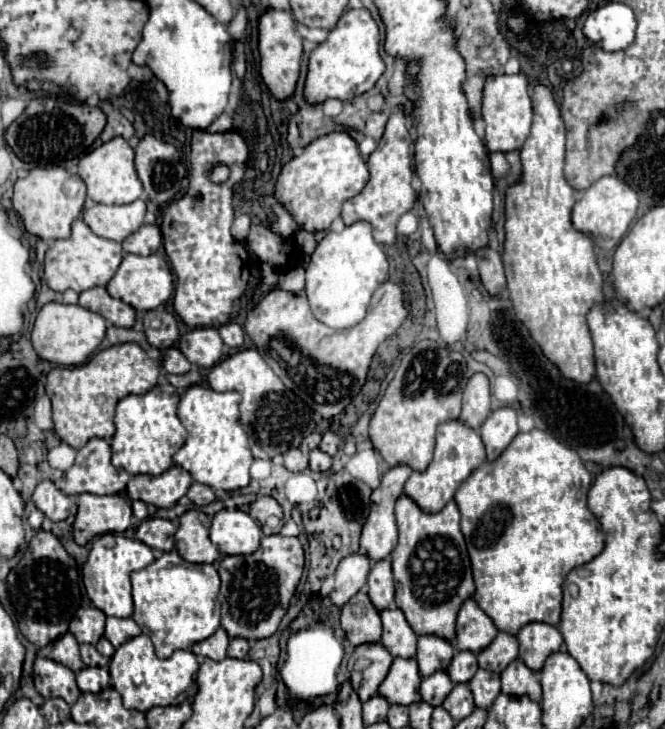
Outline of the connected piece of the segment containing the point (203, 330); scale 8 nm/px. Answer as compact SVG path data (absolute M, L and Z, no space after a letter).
M199 327L187 331L179 339L179 349L189 363L197 367L213 367L219 363L223 353L223 339L213 327Z

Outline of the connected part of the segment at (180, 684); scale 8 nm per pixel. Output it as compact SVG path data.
M145 633L133 637L131 641L125 641L115 651L109 665L113 687L121 693L123 705L127 709L137 709L137 711L149 711L151 707L157 705L179 705L189 697L193 697L197 691L197 683L195 683L197 669L199 663L191 651L175 651L167 659L159 659L155 655L149 635Z

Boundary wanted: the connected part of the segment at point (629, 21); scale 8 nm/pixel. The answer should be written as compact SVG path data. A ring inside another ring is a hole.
M607 3L585 19L583 33L605 51L621 51L635 39L635 15L625 3Z

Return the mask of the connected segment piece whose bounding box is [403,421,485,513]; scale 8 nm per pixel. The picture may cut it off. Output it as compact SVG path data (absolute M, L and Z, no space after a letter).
M449 421L439 425L437 429L437 445L435 445L435 457L429 463L427 471L419 473L413 471L407 485L405 485L405 495L411 497L425 513L437 513L447 505L447 501L453 499L457 487L485 461L485 449L479 433L475 429L465 427L459 421Z

